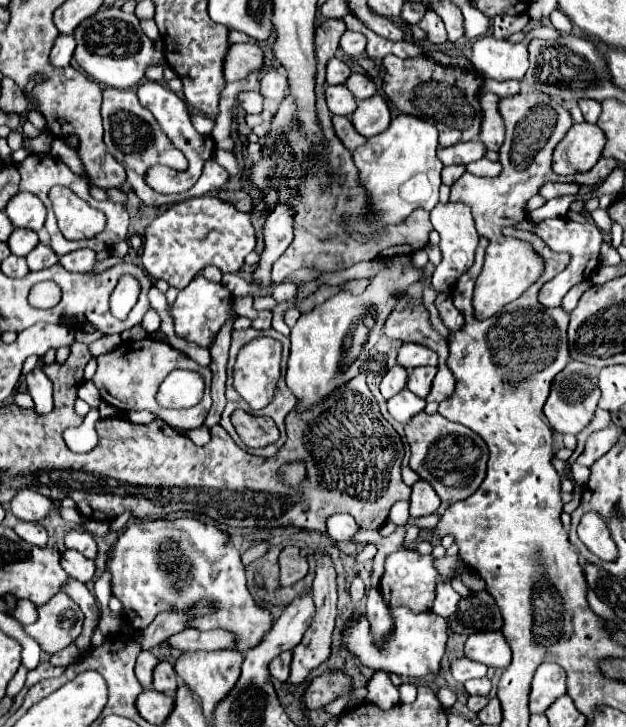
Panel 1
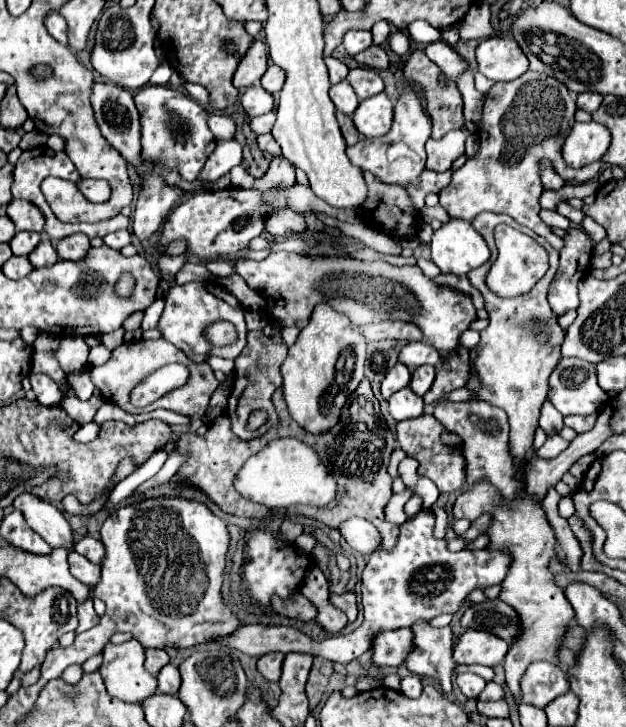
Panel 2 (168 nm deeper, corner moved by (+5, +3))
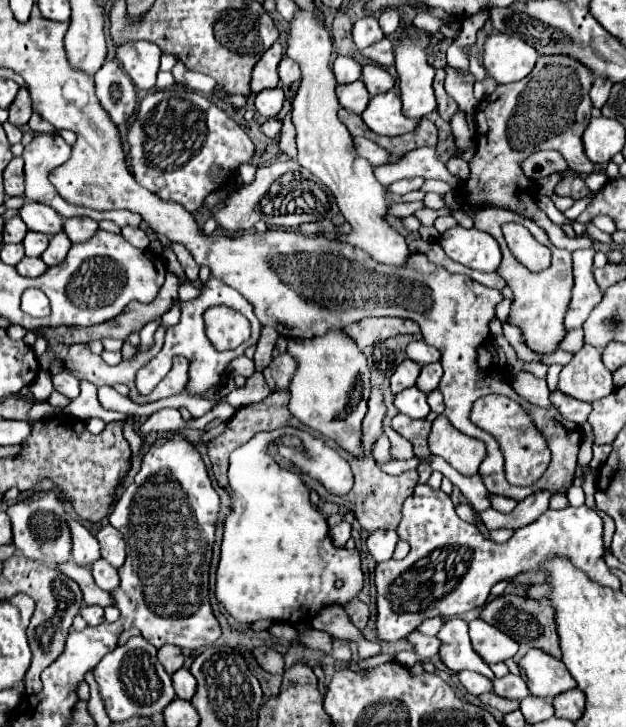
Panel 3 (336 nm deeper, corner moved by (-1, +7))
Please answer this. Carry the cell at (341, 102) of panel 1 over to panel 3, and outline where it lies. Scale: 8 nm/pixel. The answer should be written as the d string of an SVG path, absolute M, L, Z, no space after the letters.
M358 79L358 81L352 81L352 83L346 83L346 85L338 85L336 87L336 93L338 93L338 101L344 109L360 115L368 101L370 101L370 93L366 91L364 83Z

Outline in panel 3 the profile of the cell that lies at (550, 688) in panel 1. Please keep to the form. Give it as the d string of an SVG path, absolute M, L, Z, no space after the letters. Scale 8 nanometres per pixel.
M530 649L520 659L520 673L528 685L530 695L554 699L556 695L576 687L570 671L562 665L560 659L550 657L540 649Z

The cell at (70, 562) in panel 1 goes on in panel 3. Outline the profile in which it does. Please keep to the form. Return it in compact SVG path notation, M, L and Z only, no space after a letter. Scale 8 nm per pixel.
M104 559L94 561L92 575L94 575L96 585L100 589L104 589L104 591L112 591L118 585L118 573L116 573L116 569L110 563L106 563Z

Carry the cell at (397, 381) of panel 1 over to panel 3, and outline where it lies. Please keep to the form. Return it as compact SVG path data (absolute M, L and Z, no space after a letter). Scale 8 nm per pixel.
M404 359L400 365L398 365L398 369L394 371L394 375L392 375L392 393L396 395L396 393L400 393L402 389L406 389L406 387L412 387L414 383L416 383L416 379L418 379L418 375L420 375L420 365L418 363L414 363L414 361L410 361L410 359Z

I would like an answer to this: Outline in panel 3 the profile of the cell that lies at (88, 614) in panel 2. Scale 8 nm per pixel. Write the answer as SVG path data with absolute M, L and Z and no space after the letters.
M100 605L84 607L84 609L80 611L80 615L84 617L84 621L86 621L88 625L98 625L98 623L102 623L102 621L104 621L104 609L102 609Z

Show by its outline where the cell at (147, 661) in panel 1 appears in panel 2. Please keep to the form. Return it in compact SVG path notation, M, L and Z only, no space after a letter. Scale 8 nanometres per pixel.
M148 649L146 651L146 669L152 673L152 675L158 675L158 671L164 667L164 665L168 665L168 661L170 661L170 657L168 657L168 653L164 651L164 649Z

